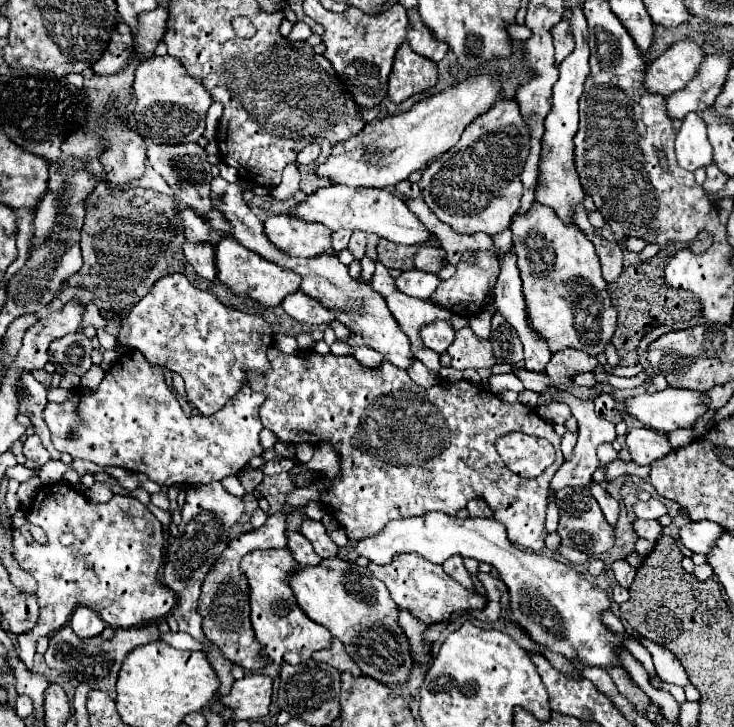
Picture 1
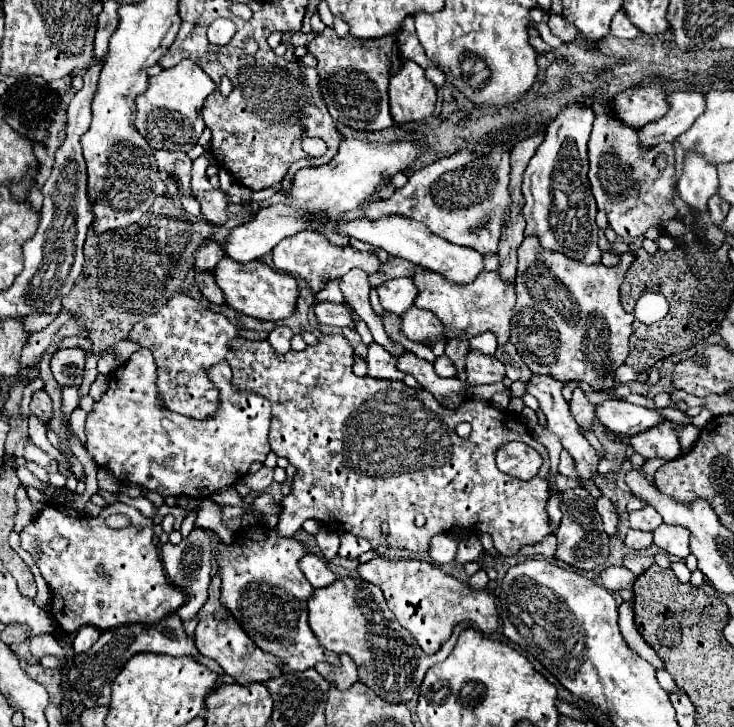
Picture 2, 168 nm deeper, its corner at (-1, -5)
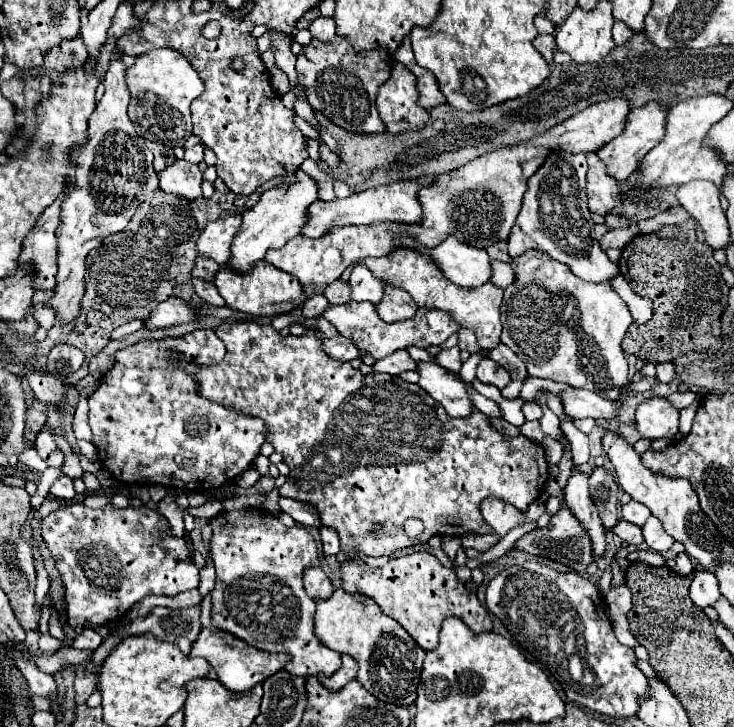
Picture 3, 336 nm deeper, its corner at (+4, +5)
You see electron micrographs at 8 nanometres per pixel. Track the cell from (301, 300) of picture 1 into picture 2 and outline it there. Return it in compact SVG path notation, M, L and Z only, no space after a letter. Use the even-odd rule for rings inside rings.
M321 302L313 304L313 312L321 324L327 326L337 326L337 328L353 328L355 330L355 318L351 312L345 308L345 304L331 304L331 302Z

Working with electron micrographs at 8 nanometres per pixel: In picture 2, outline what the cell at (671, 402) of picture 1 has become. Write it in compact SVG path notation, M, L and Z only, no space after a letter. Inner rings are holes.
M607 400L595 406L595 416L597 420L607 426L615 434L639 434L655 424L663 422L665 418L657 410L649 410L643 406L635 406L629 402L617 402L617 400Z

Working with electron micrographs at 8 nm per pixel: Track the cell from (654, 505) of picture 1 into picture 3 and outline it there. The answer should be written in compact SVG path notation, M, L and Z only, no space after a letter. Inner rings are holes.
M632 500L622 506L622 518L636 526L644 526L644 522L650 518L650 510L646 510L646 506L640 506L638 502Z

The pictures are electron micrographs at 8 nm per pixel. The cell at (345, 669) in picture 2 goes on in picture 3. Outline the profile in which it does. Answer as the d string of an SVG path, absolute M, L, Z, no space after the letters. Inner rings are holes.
M342 654L342 666L332 674L332 676L318 676L318 680L328 688L328 690L340 690L344 688L350 680L356 678L358 672L358 662L352 656Z

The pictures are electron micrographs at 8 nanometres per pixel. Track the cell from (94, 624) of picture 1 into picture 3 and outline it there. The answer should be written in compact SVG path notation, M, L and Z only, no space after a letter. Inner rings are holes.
M84 628L84 630L74 638L72 646L78 648L78 650L94 650L94 648L98 648L100 642L102 642L102 636L100 636L96 630Z

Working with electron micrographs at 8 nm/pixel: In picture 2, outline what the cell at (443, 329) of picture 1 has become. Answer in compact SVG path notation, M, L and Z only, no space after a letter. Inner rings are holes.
M411 306L411 310L401 314L401 332L419 344L429 344L431 350L437 354L437 357L443 356L445 350L445 336L443 336L443 326L439 320L417 306Z

